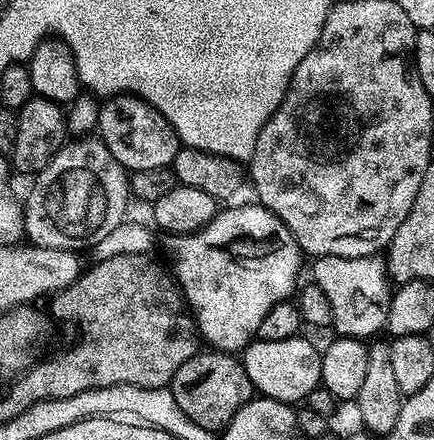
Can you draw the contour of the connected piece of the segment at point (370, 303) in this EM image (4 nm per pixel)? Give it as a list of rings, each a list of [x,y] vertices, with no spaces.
[[[327,255],[312,262],[312,284],[318,285],[331,303],[332,328],[342,337],[369,339],[386,328],[385,320],[389,314],[391,278],[384,256],[336,257]]]

